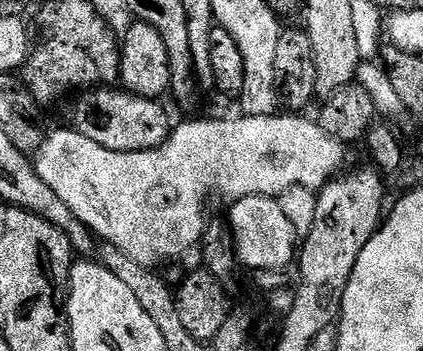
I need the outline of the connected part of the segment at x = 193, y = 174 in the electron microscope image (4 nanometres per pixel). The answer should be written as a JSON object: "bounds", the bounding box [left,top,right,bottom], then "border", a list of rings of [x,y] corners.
{"bounds":[33,114,345,269],"border":[[[239,114],[236,115],[236,120],[191,120],[188,124],[176,123],[171,129],[171,136],[161,147],[145,150],[144,152],[114,152],[113,150],[105,150],[105,146],[97,146],[97,142],[85,138],[81,133],[74,130],[55,132],[52,136],[50,133],[44,139],[43,145],[39,147],[39,151],[34,153],[33,163],[37,174],[41,178],[41,182],[45,182],[45,186],[49,186],[49,190],[53,190],[53,194],[57,194],[57,198],[61,198],[61,202],[65,202],[65,206],[69,206],[71,213],[88,230],[94,233],[98,239],[100,236],[100,241],[115,244],[117,250],[121,250],[121,254],[129,254],[129,258],[133,258],[133,262],[137,262],[146,268],[154,269],[156,266],[159,266],[155,264],[163,264],[166,260],[171,260],[174,256],[179,256],[182,252],[189,251],[194,244],[196,247],[202,241],[203,233],[209,224],[209,219],[207,220],[207,216],[203,211],[207,208],[207,199],[210,196],[224,196],[227,202],[234,202],[246,196],[274,196],[277,198],[282,192],[289,190],[293,186],[305,186],[306,188],[318,190],[324,184],[329,183],[336,173],[344,167],[342,164],[345,145],[342,142],[334,140],[329,134],[325,134],[323,127],[314,119],[306,120],[303,114],[287,115],[291,116],[282,116],[282,114],[273,116],[244,116]]]}

